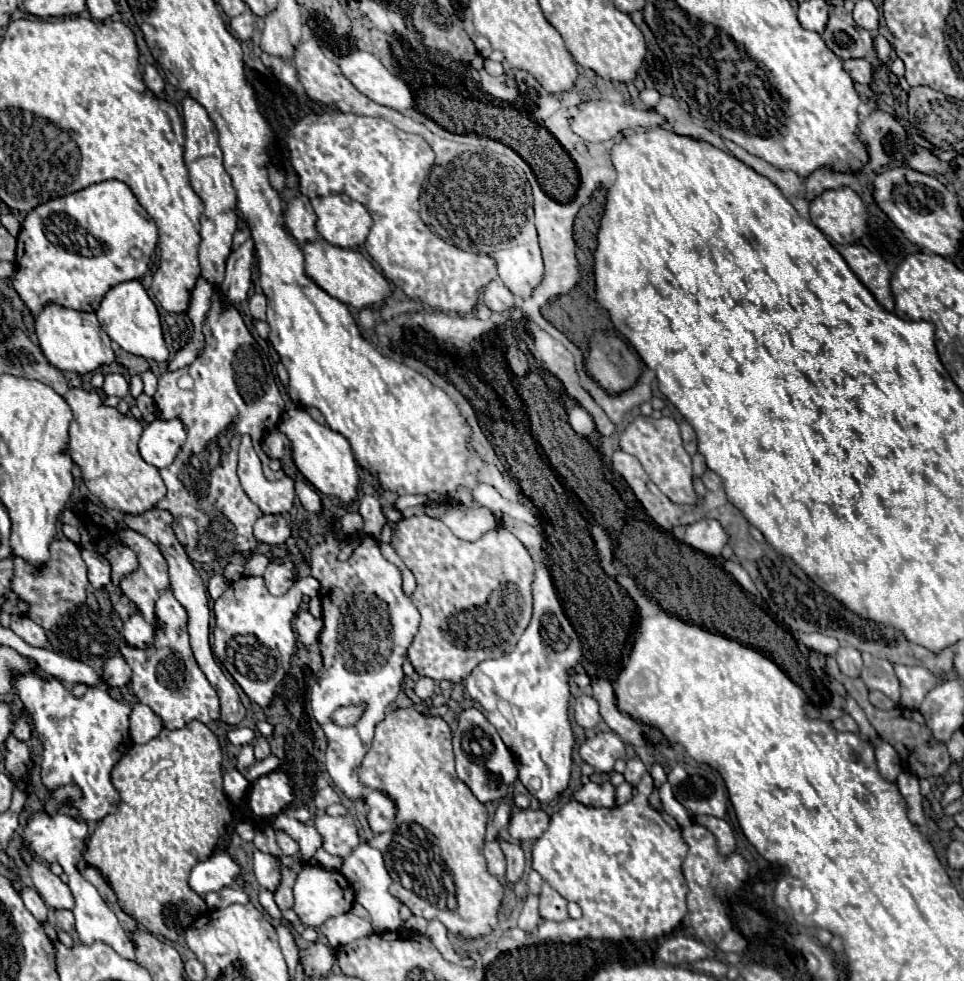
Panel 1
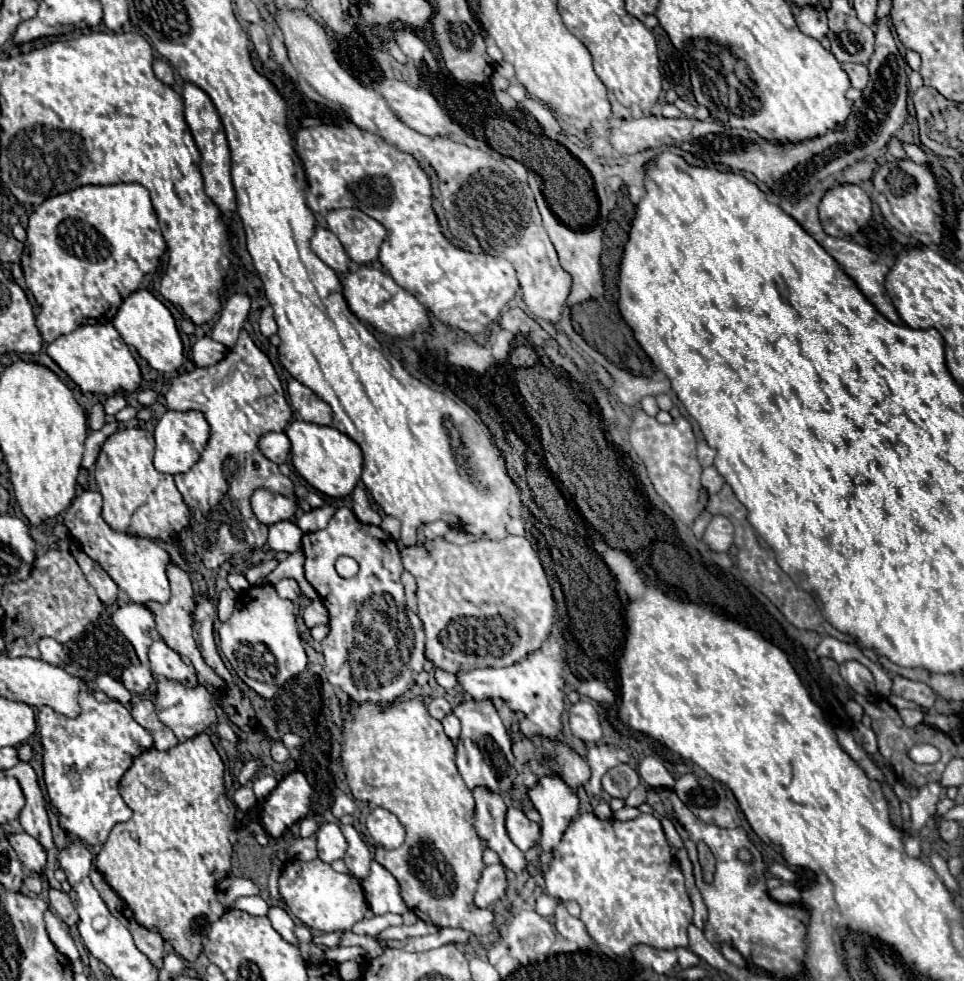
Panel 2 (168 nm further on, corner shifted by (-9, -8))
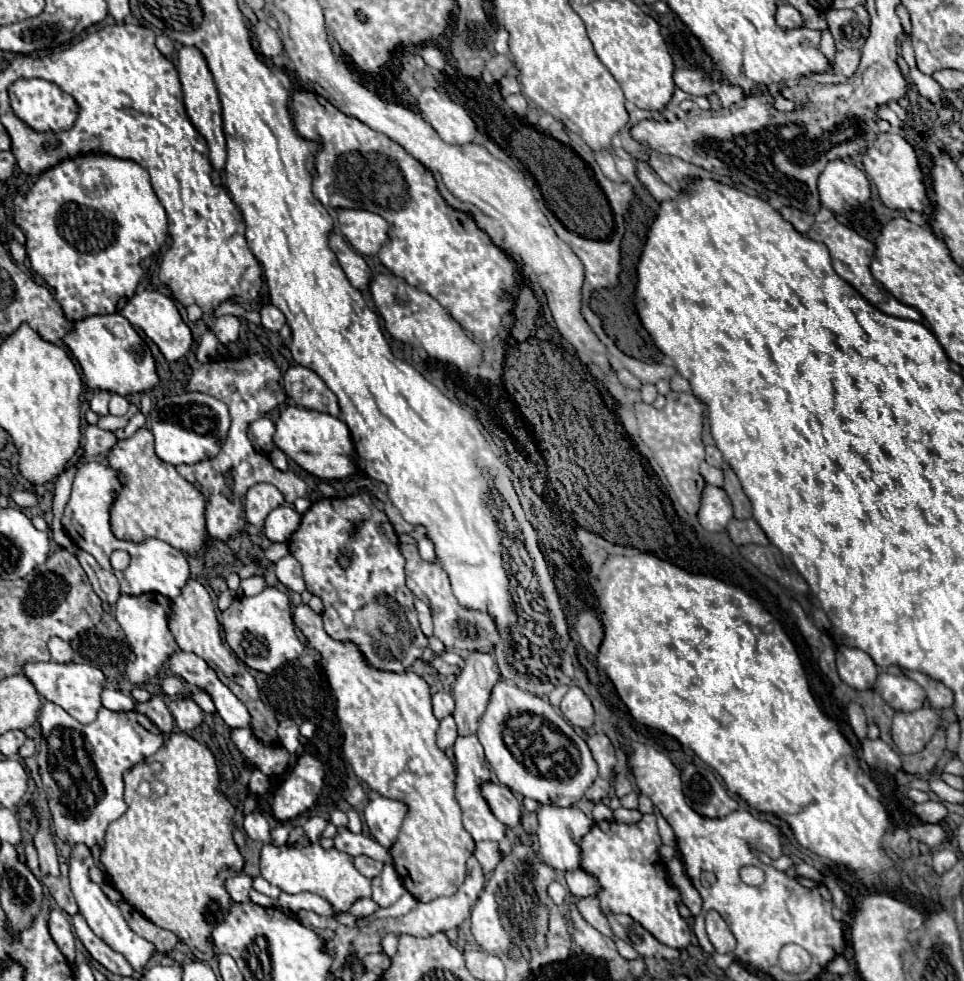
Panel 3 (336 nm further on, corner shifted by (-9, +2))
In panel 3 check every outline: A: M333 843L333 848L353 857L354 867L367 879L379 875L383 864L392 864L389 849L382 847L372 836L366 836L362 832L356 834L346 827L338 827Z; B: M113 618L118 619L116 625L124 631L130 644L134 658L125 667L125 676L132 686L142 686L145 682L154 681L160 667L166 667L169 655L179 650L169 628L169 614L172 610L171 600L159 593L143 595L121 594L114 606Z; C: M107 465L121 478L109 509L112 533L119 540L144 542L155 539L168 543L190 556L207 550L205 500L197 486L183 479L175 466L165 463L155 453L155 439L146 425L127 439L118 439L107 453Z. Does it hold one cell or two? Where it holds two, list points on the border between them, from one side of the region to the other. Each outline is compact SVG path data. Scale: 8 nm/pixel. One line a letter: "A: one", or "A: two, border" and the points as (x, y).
A: two, border (353, 858), (358, 854), (365, 854), (383, 863)
B: one
C: one

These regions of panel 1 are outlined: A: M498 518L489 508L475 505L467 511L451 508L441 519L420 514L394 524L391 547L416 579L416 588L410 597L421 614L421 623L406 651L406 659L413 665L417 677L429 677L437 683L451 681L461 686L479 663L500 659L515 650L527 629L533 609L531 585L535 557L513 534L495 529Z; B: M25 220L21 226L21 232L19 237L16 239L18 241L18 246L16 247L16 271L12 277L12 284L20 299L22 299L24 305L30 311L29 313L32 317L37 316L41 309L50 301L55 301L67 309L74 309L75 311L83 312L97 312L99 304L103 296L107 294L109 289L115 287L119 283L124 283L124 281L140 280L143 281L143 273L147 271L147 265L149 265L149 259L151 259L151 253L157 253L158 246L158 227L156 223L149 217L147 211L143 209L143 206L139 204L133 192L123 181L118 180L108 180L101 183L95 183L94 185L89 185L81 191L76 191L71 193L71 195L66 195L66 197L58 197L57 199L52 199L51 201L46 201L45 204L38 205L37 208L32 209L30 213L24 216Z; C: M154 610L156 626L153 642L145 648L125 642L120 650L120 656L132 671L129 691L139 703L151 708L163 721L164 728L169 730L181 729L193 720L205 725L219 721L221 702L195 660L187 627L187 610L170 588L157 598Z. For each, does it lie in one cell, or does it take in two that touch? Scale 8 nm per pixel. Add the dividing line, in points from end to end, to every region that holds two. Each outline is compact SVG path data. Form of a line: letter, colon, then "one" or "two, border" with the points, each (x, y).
A: two, border (441, 519), (456, 536), (470, 541), (476, 540), (492, 528), (494, 529)
B: one
C: one

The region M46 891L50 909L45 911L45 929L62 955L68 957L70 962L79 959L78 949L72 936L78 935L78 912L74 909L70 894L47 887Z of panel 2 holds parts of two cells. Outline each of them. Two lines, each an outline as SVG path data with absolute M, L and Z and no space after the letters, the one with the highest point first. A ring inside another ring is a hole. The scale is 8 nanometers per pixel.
M47 887L46 891L48 895L50 895L50 898L47 897L50 909L65 923L71 936L78 935L77 924L79 915L76 909L74 909L70 894L59 891L58 889L53 889L52 887Z
M51 909L45 911L45 929L50 937L50 941L54 943L54 946L62 955L68 957L70 962L79 959L78 949L68 928Z

